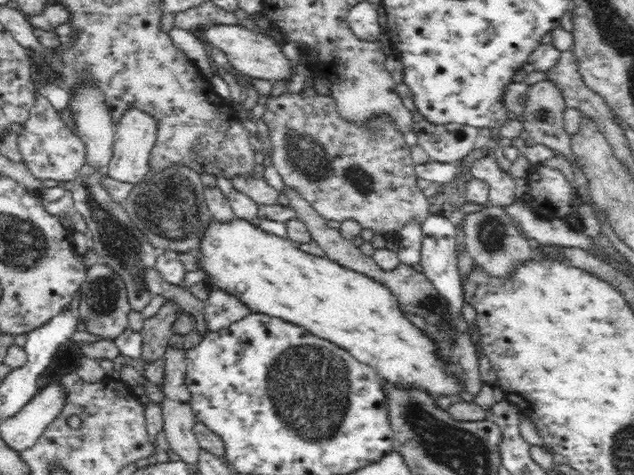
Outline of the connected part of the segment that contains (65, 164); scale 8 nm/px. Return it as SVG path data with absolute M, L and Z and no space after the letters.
M46 96L38 97L22 127L22 133L17 136L17 143L23 162L36 179L55 180L62 185L79 175L80 169L86 164L85 144L67 125L67 122L62 120Z

